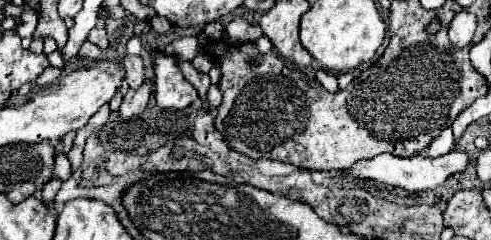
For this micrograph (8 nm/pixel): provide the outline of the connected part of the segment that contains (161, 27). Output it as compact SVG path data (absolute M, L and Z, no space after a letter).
M161 16L151 18L151 20L149 20L149 24L151 24L153 32L157 32L157 34L165 34L165 32L169 32L169 30L173 28L173 24L171 24L167 18L161 18Z

